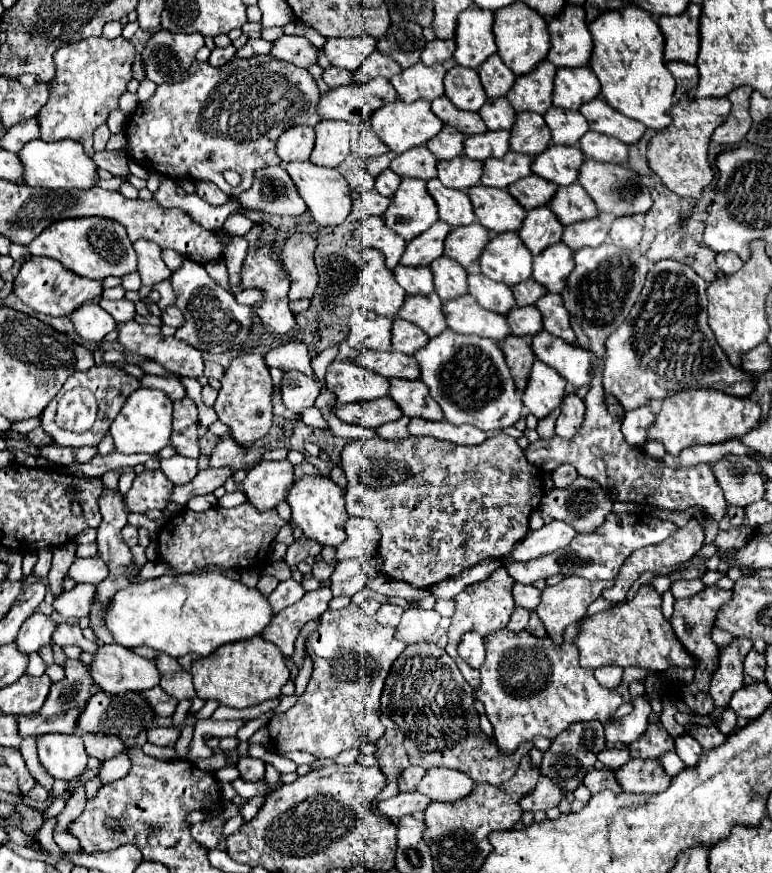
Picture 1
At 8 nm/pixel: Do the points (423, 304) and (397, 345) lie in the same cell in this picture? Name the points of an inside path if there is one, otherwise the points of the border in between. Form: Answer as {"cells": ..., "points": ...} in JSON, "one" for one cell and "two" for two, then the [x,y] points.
{"cells":"two","points":[[397,318],[417,325],[431,338]]}

